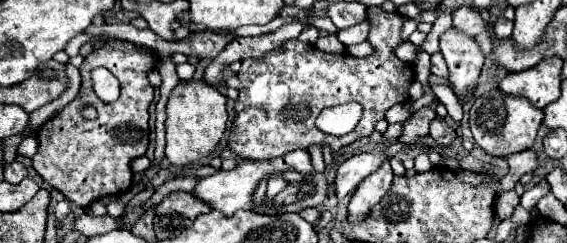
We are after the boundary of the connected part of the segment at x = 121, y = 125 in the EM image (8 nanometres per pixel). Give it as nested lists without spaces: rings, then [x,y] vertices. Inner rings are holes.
[[[113,40],[107,42],[103,48],[93,50],[81,64],[81,92],[79,96],[69,102],[61,112],[57,112],[51,120],[47,120],[37,130],[39,148],[35,152],[33,168],[37,174],[55,190],[59,190],[69,202],[87,208],[95,200],[105,196],[117,196],[131,188],[133,172],[131,162],[147,152],[149,144],[149,104],[153,102],[153,86],[147,80],[147,72],[155,68],[155,58],[137,50],[131,42]],[[97,66],[107,68],[121,84],[121,96],[105,104],[97,98],[91,88],[89,72]],[[91,104],[97,108],[95,120],[81,118],[81,106]]]

